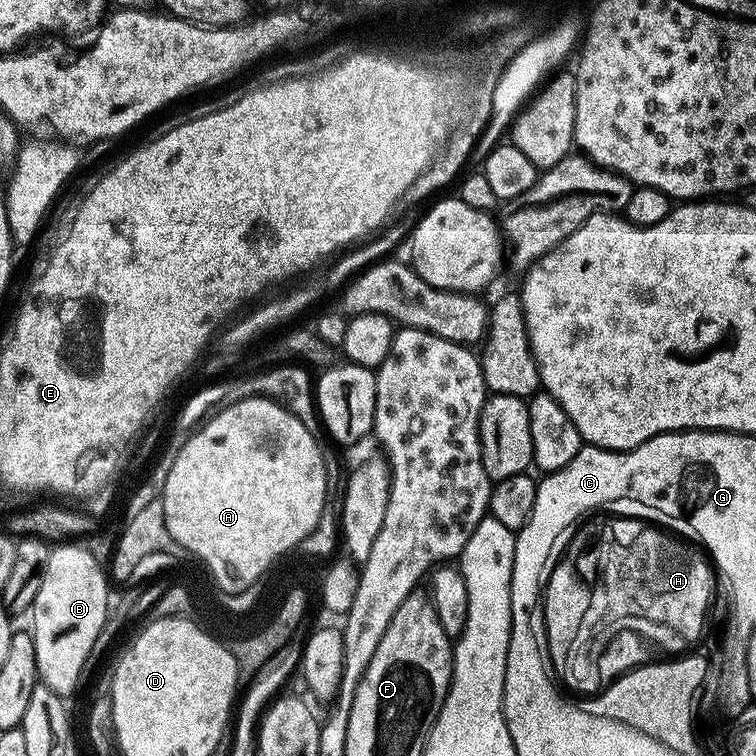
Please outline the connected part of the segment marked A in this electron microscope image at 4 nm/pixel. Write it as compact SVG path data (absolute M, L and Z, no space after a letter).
M252 396L248 400L221 407L203 427L189 435L188 441L182 446L173 462L169 477L166 478L162 499L164 501L165 524L171 529L172 536L183 542L188 542L192 549L197 549L200 558L204 557L215 569L219 581L232 588L240 588L243 583L256 579L259 571L271 569L277 563L277 555L280 551L287 549L292 552L293 549L302 544L303 540L317 526L321 513L326 509L324 494L328 490L330 474L325 468L325 453L320 453L320 444L315 438L314 432L306 430L304 423L288 411L283 403L271 398Z

